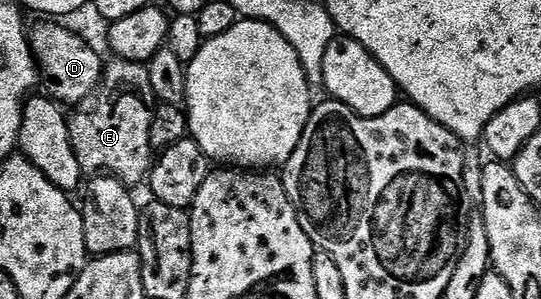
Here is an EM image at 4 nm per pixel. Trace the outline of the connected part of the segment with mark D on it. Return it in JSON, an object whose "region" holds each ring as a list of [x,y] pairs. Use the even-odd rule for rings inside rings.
{"region":[[[41,21],[31,31],[33,57],[37,60],[40,74],[49,78],[48,94],[54,100],[65,103],[81,103],[93,90],[103,83],[103,62],[101,55],[81,35],[60,27],[57,21]]]}

